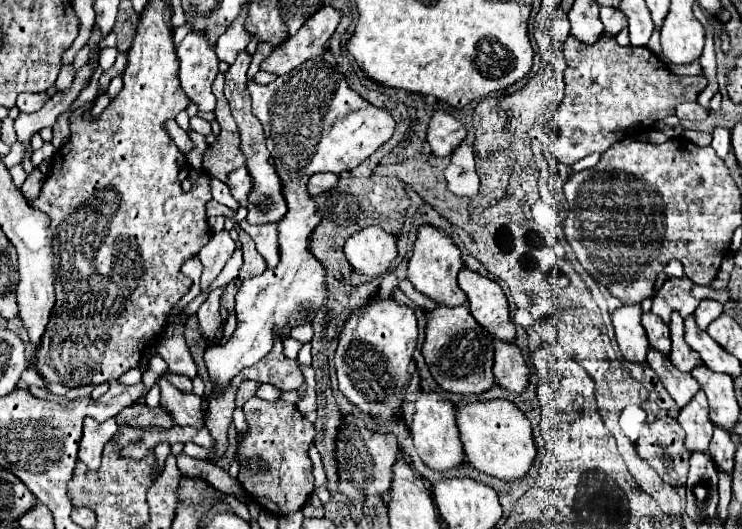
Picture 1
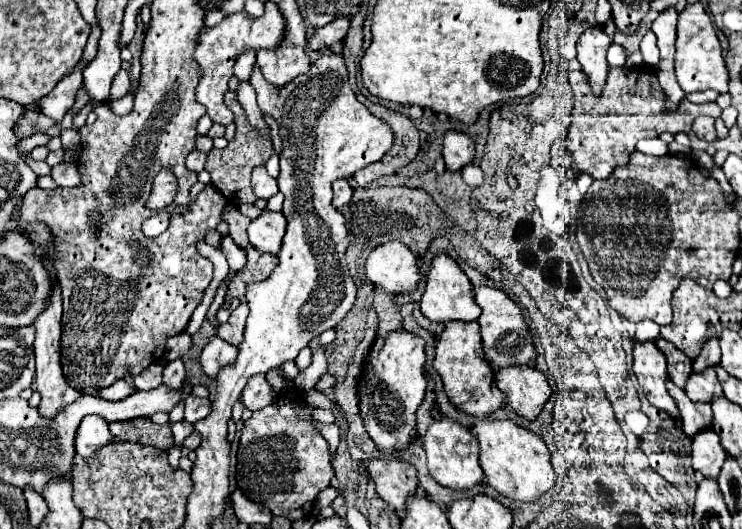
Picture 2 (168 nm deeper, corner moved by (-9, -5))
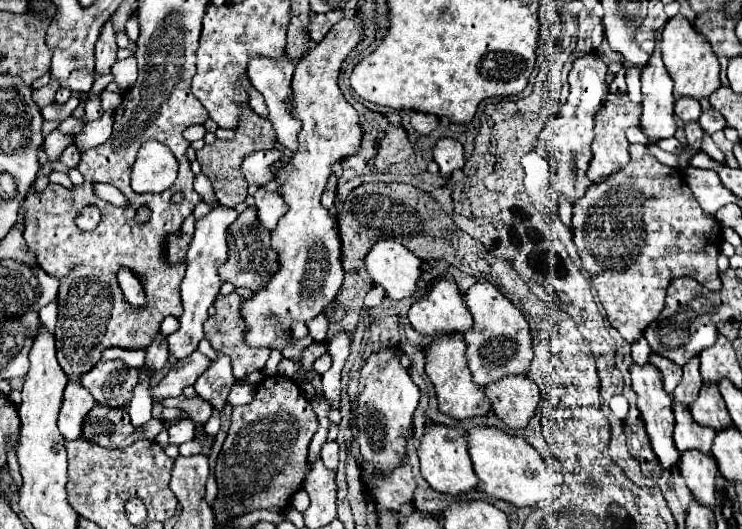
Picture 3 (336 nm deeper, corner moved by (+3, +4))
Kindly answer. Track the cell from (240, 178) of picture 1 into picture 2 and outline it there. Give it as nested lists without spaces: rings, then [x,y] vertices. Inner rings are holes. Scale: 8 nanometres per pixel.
[[[256,166],[252,170],[252,188],[258,198],[270,198],[278,192],[278,182],[266,172],[266,166]]]

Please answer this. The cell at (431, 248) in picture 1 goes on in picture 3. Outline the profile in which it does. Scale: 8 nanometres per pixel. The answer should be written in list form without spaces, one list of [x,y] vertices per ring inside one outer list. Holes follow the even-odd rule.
[[[444,273],[442,277],[432,279],[428,283],[426,293],[410,307],[408,321],[414,329],[418,329],[420,333],[426,333],[426,335],[444,335],[444,333],[454,333],[454,331],[466,333],[472,327],[472,315],[450,273]]]

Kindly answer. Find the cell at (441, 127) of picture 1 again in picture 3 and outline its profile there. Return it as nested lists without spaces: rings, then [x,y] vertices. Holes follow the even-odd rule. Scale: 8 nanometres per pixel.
[[[444,137],[438,139],[436,147],[434,147],[434,161],[440,167],[442,175],[452,175],[454,169],[462,169],[464,167],[464,147],[460,141],[452,139],[452,137]]]

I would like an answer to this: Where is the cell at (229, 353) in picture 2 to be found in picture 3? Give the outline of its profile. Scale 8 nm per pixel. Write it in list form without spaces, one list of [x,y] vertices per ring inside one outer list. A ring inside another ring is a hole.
[[[216,353],[216,359],[210,361],[210,367],[196,379],[194,387],[196,393],[206,401],[210,401],[214,409],[222,411],[232,383],[234,377],[230,369],[230,357],[224,353]]]

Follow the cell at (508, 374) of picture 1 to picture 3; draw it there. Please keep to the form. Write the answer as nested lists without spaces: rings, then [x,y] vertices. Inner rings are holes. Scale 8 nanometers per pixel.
[[[508,375],[486,385],[494,413],[510,427],[526,427],[540,401],[538,385],[526,375]]]

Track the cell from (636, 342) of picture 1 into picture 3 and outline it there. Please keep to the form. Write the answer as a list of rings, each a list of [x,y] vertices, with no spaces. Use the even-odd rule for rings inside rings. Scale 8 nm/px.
[[[632,363],[630,375],[632,375],[632,389],[638,393],[638,403],[636,405],[638,405],[640,413],[642,413],[642,417],[644,417],[646,431],[648,431],[650,441],[652,441],[652,449],[656,451],[656,457],[660,459],[660,463],[664,467],[676,467],[678,459],[680,459],[680,451],[674,447],[674,439],[672,439],[672,429],[674,429],[672,397],[664,391],[660,371],[652,363],[646,363],[646,365]]]

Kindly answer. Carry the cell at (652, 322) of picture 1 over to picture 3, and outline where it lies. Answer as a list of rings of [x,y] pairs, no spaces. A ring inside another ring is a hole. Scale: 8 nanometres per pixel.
[[[654,351],[650,353],[650,361],[652,361],[652,365],[656,365],[656,367],[662,371],[662,377],[664,377],[664,389],[666,389],[668,393],[672,393],[672,391],[676,389],[676,385],[680,383],[682,367],[676,365],[676,363],[672,363],[672,361],[668,361],[666,357],[662,357],[662,355],[654,353]]]

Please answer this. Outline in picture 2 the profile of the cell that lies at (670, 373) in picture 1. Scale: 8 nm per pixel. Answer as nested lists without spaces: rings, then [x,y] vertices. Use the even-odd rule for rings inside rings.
[[[668,380],[666,384],[670,396],[676,400],[678,410],[680,410],[680,418],[682,418],[682,430],[688,438],[692,438],[692,434],[698,434],[700,430],[712,428],[712,408],[708,404],[694,404],[682,388],[678,388],[672,380]]]

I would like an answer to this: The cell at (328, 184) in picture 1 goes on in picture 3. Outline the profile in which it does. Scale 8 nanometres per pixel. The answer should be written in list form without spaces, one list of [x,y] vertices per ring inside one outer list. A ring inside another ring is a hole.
[[[330,175],[328,183],[326,183],[326,189],[322,193],[322,205],[330,209],[334,205],[334,199],[336,199],[336,175]]]

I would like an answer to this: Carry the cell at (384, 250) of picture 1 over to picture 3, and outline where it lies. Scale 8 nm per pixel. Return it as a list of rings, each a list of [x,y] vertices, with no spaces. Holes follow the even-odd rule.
[[[380,239],[366,255],[364,265],[372,281],[384,287],[394,301],[414,295],[420,277],[420,259],[392,239]]]

